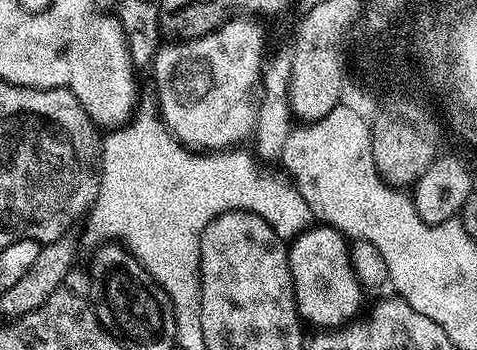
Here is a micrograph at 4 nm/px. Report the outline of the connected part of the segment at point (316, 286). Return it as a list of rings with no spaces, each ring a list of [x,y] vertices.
[[[313,225],[307,231],[301,231],[291,240],[288,249],[288,264],[292,274],[292,288],[296,294],[296,310],[300,312],[301,320],[305,324],[313,323],[316,329],[339,329],[357,318],[360,302],[366,294],[356,275],[356,265],[352,262],[349,240],[343,231],[327,225]]]

